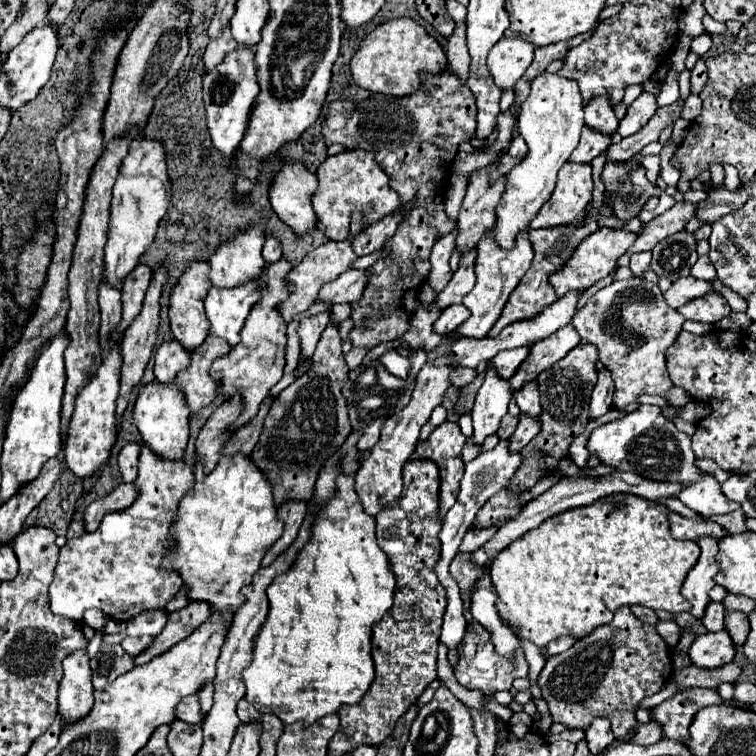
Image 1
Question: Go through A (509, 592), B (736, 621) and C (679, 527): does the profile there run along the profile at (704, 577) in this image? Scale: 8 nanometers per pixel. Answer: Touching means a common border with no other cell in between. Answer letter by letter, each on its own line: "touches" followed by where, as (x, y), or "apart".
A: touches (686, 576)
B: apart
C: touches (707, 536)

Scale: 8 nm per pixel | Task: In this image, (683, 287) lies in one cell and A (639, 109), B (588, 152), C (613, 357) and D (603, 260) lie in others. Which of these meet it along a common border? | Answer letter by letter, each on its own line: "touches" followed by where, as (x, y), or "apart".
A: apart
B: apart
C: touches (666, 302)
D: apart

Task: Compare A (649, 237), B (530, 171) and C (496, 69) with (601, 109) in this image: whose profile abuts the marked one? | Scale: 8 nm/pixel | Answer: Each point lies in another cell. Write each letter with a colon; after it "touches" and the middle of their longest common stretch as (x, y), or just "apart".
A: apart
B: touches (583, 116)
C: apart

